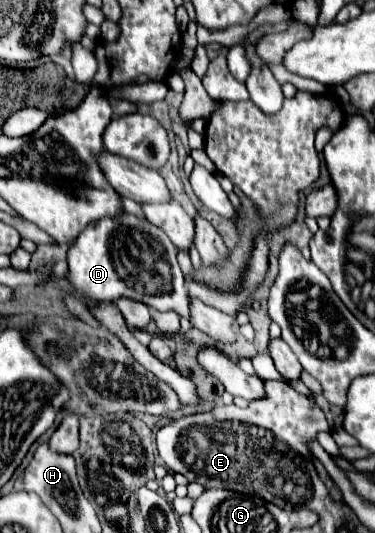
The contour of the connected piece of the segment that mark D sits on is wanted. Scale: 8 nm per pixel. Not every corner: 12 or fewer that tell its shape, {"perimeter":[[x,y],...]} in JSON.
{"perimeter":[[121,212],[69,248],[73,290],[189,316],[177,248]]}

